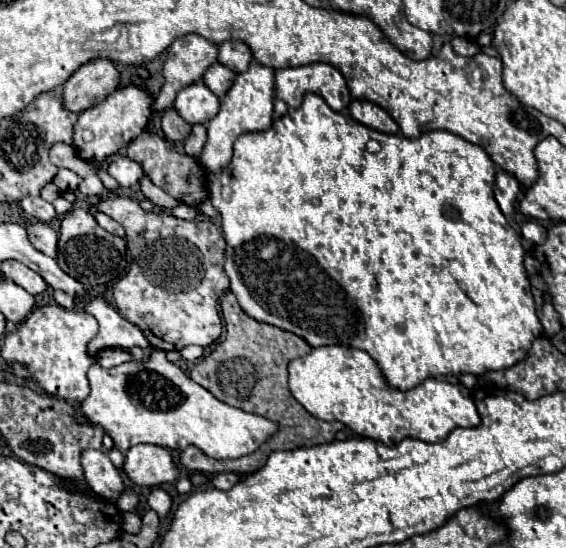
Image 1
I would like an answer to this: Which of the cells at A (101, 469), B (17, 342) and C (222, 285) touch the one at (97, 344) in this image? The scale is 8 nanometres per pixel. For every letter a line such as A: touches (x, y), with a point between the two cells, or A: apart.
A: apart
B: touches (96, 332)
C: touches (130, 322)

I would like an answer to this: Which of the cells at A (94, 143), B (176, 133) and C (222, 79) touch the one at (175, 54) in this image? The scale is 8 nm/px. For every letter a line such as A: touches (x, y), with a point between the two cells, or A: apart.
A: touches (151, 107)
B: touches (164, 110)
C: touches (206, 69)

